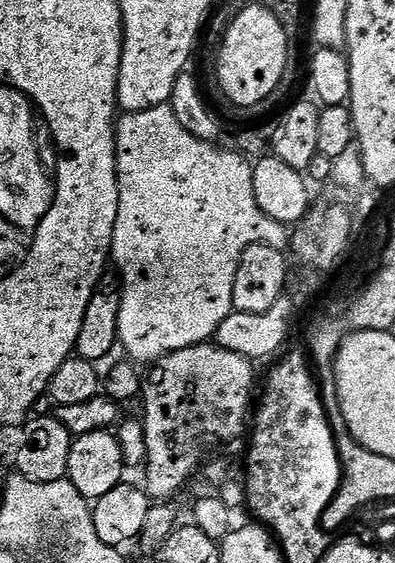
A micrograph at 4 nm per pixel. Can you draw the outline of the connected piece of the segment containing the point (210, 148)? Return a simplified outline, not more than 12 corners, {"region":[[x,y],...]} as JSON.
{"region":[[171,105],[116,122],[117,336],[207,343],[290,230]]}

